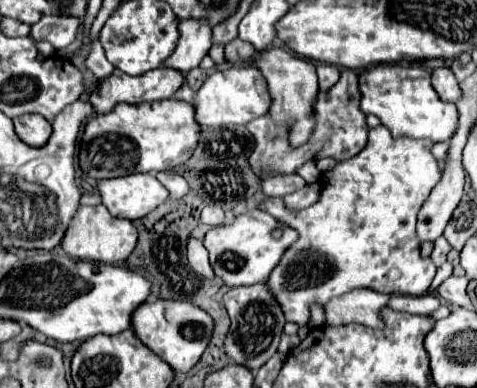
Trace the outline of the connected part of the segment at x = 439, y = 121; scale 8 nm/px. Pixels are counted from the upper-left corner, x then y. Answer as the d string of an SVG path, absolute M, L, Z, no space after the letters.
M401 64L375 66L359 76L361 88L361 110L365 114L375 114L393 136L427 138L433 142L449 140L459 124L457 108L453 102L439 100L439 94L431 86L429 72L423 68L403 68Z

